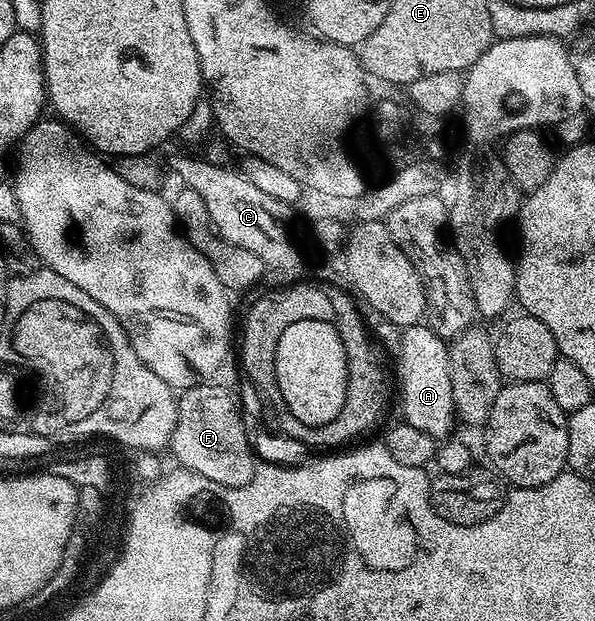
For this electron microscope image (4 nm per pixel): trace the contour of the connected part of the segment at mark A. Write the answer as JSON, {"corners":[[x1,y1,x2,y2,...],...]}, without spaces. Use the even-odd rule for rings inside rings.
{"corners":[[425,323,406,325,400,333,397,373,401,376,401,409,405,412,403,421,436,439,448,438,455,424,449,366,450,346,446,338,439,336]]}

